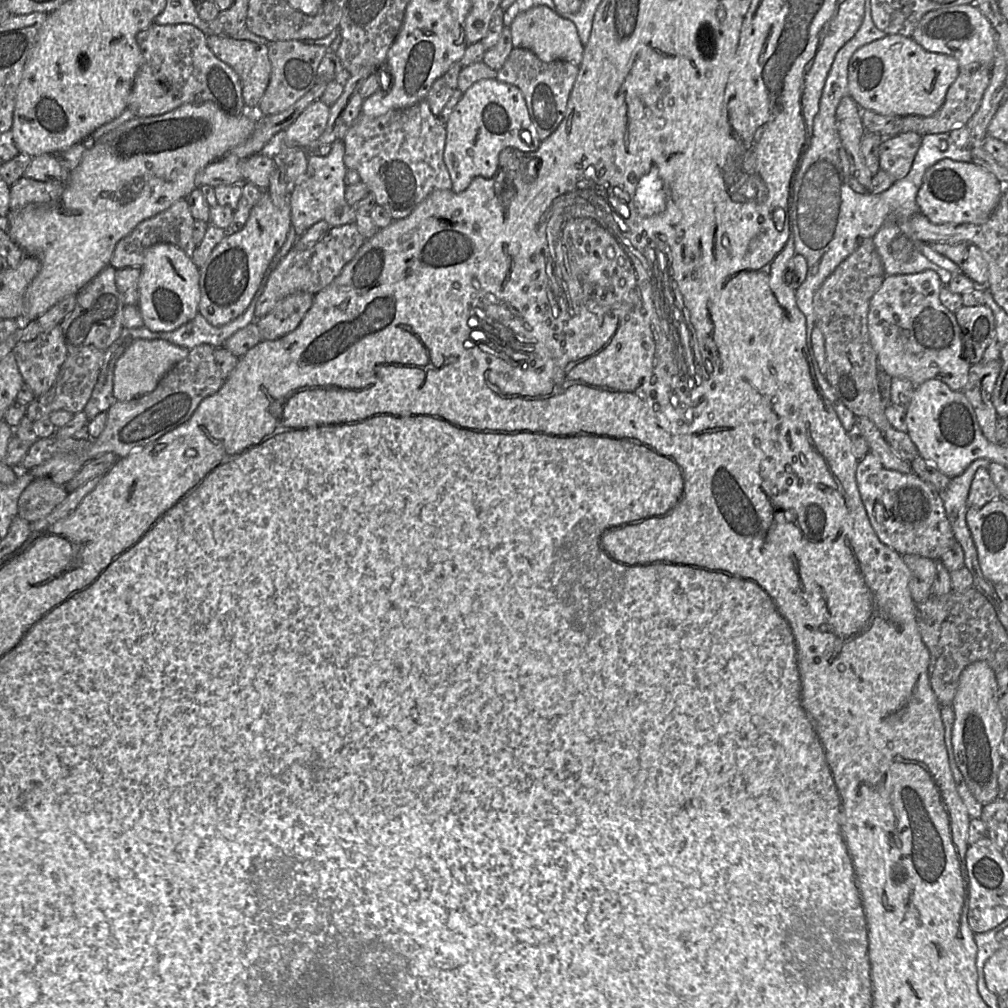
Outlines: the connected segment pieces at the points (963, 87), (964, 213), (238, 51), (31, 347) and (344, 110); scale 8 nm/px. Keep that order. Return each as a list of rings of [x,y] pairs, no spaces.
[[[978,66],[975,69],[962,69],[956,80],[949,87],[941,108],[931,116],[902,116],[900,132],[915,132],[921,136],[928,134],[949,133],[953,128],[966,125],[979,108],[982,98],[990,83],[991,69]]]
[[[943,159],[924,174],[917,192],[919,212],[935,224],[984,223],[998,206],[1005,185],[992,173],[972,162]]]
[[[208,35],[207,44],[218,59],[238,74],[246,107],[257,107],[271,75],[268,46],[227,35]]]
[[[60,325],[40,334],[34,340],[18,344],[13,353],[23,382],[30,387],[35,397],[46,393],[53,386],[68,354]]]
[[[364,67],[357,74],[348,77],[342,95],[330,107],[330,116],[324,132],[306,148],[308,154],[315,153],[322,145],[343,140],[348,129],[362,114],[364,99],[360,95],[360,89],[363,83],[371,74],[380,70],[382,69],[377,67]]]

